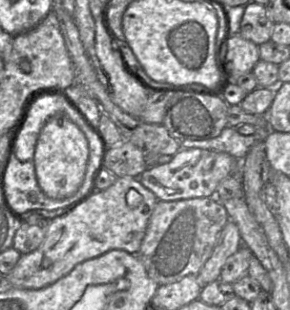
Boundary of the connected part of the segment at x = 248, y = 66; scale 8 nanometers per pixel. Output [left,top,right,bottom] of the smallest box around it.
[226,34,260,78]

